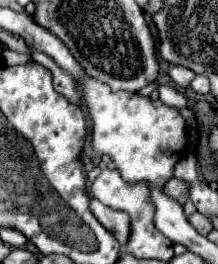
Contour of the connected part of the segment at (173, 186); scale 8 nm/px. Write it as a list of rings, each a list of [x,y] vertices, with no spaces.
[[[172,178],[172,180],[168,180],[166,184],[164,184],[164,188],[162,188],[162,192],[166,194],[166,196],[170,196],[170,198],[174,198],[176,202],[180,202],[180,204],[184,204],[186,200],[188,200],[188,192],[186,192],[186,188],[184,188],[184,184],[180,184],[180,180],[176,180],[176,178]]]

